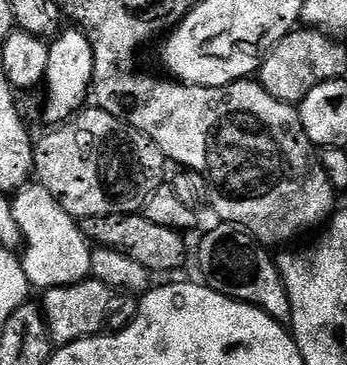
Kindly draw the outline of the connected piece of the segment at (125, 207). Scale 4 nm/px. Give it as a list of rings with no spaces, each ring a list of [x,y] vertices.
[[[84,108],[69,122],[56,125],[35,142],[35,163],[42,185],[69,212],[72,218],[101,218],[105,214],[138,214],[146,207],[153,192],[164,185],[163,169],[169,160],[149,136],[133,128],[122,118],[98,108]]]

